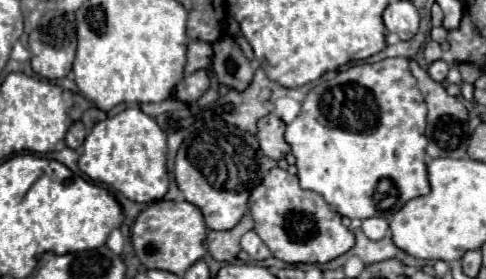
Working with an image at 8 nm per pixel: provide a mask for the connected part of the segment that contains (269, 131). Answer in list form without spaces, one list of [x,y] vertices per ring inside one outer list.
[[[268,114],[258,122],[260,148],[272,160],[280,160],[290,152],[290,146],[284,140],[284,130],[286,124],[276,114]]]

